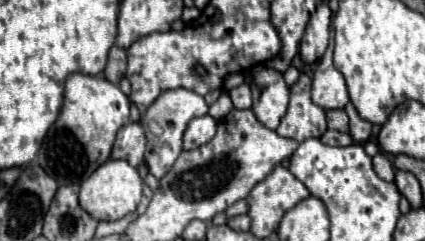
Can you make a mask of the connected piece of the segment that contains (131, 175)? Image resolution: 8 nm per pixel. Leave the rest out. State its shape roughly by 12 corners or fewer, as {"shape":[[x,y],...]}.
{"shape":[[108,160],[80,184],[96,220],[136,212],[142,178],[126,160]]}

